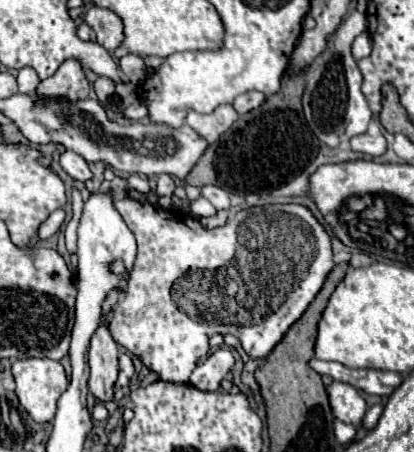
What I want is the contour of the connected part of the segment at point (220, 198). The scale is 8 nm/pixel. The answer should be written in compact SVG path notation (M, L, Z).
M206 186L202 188L202 196L206 200L210 200L214 204L216 210L222 210L222 208L230 208L230 200L228 200L228 192L218 188L218 186Z

